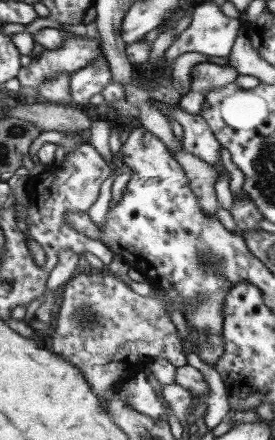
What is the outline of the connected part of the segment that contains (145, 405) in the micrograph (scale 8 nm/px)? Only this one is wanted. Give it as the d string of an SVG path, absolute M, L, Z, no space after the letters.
M139 370L118 391L124 396L125 402L133 406L139 414L166 420L166 406L161 397L157 397L153 388L147 383L147 371Z

